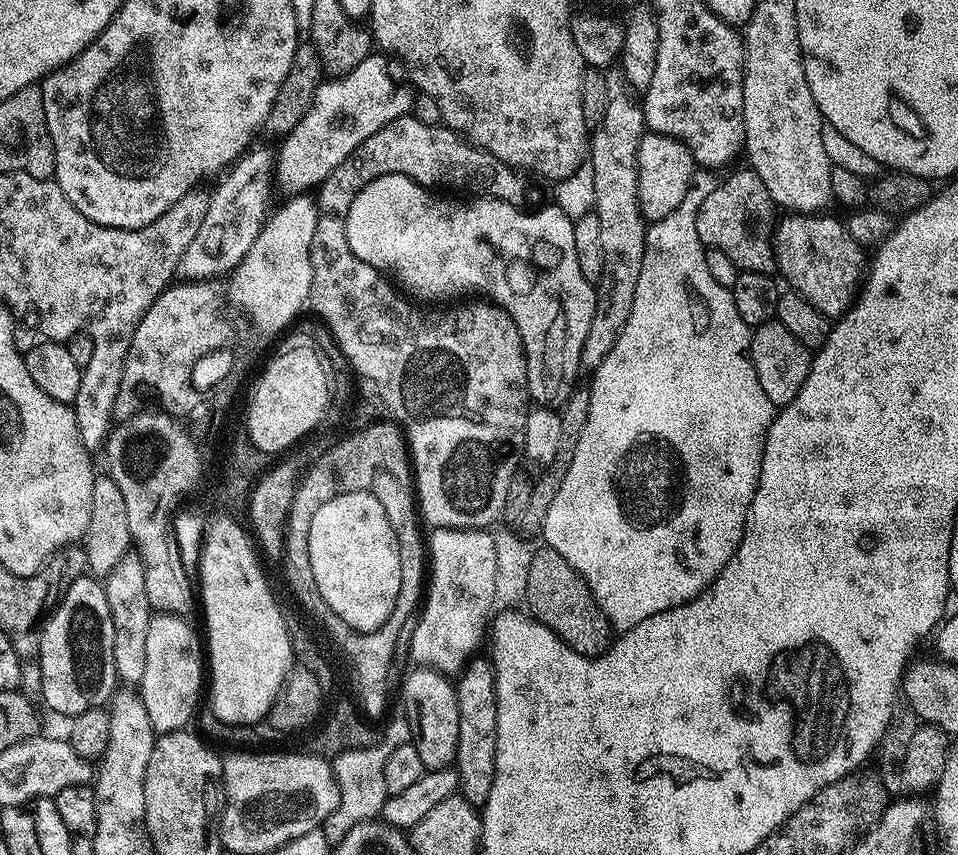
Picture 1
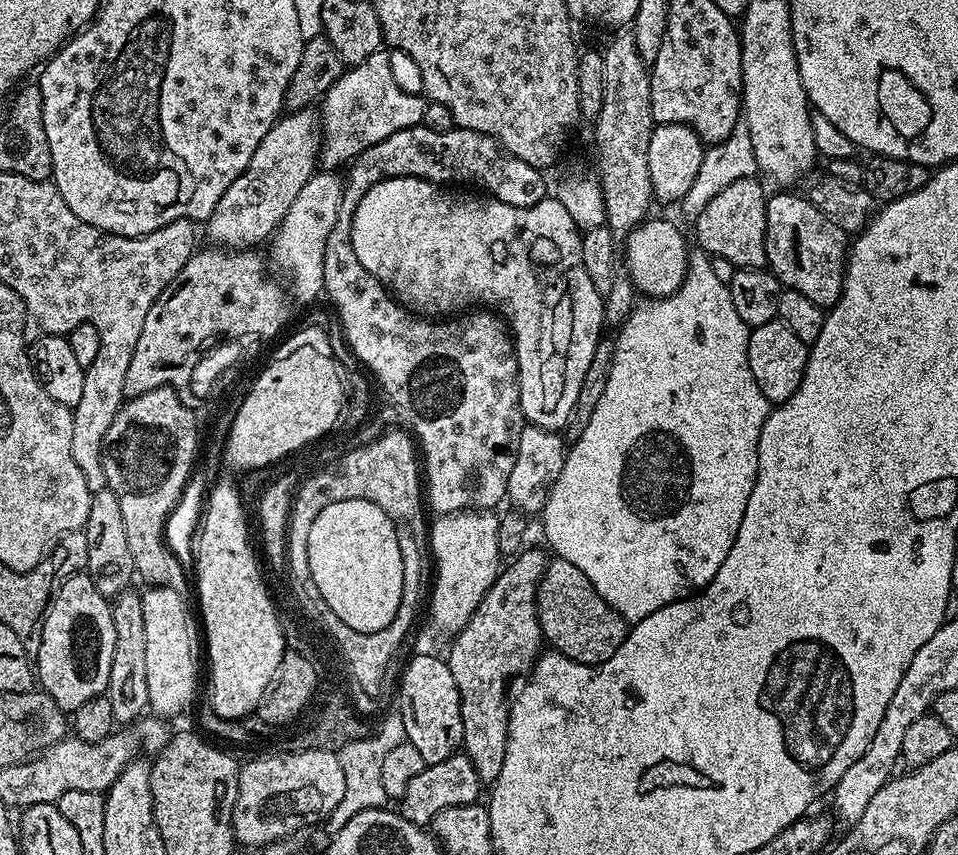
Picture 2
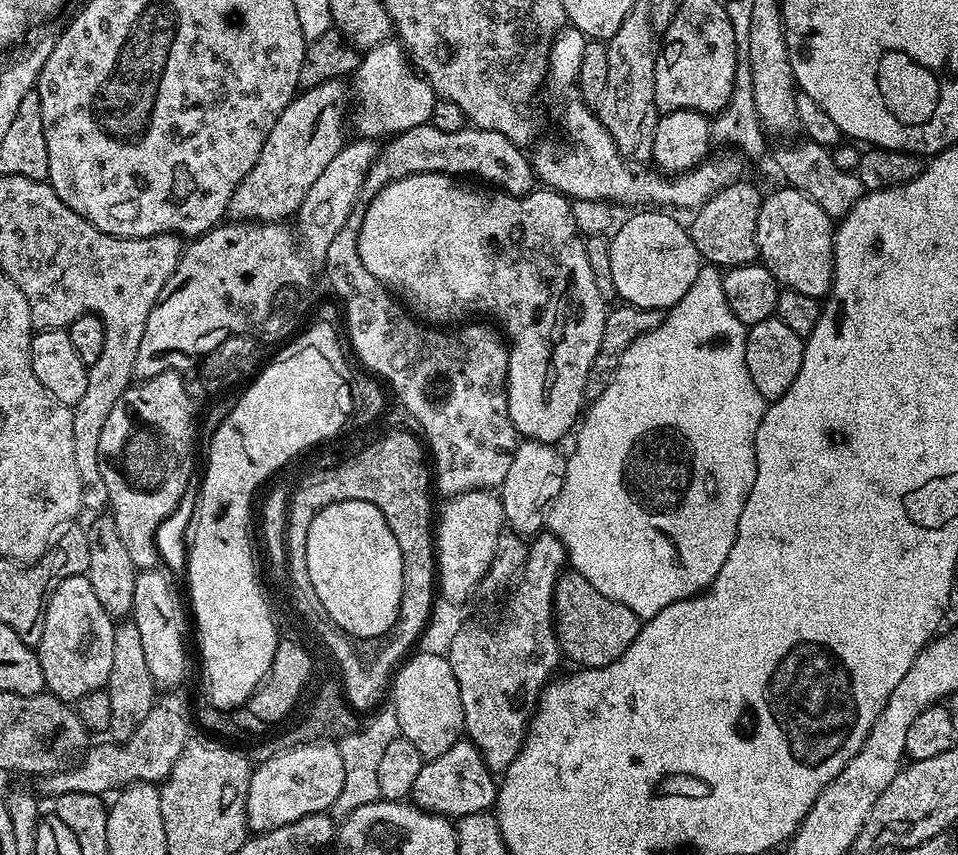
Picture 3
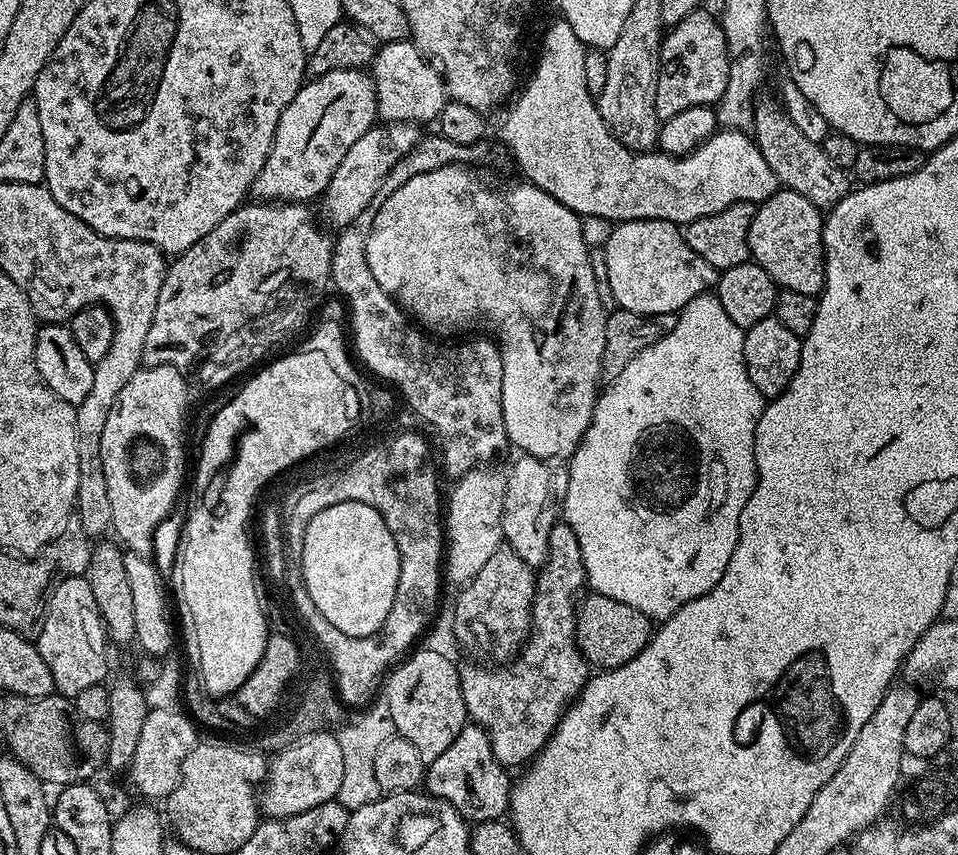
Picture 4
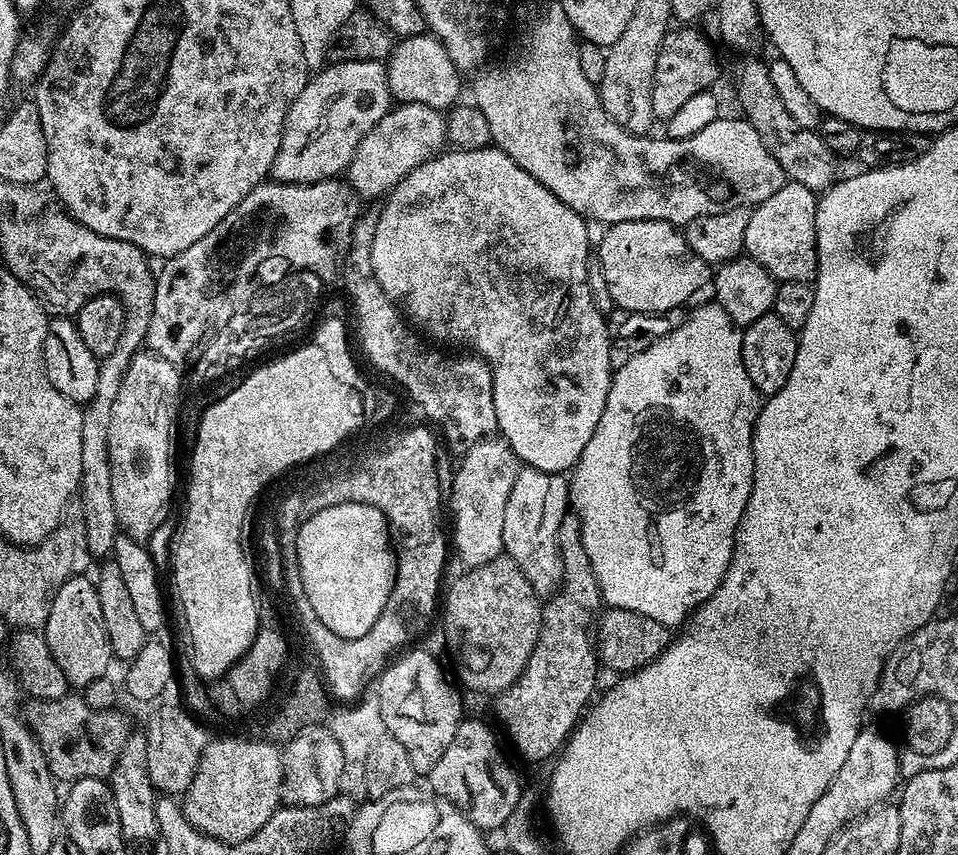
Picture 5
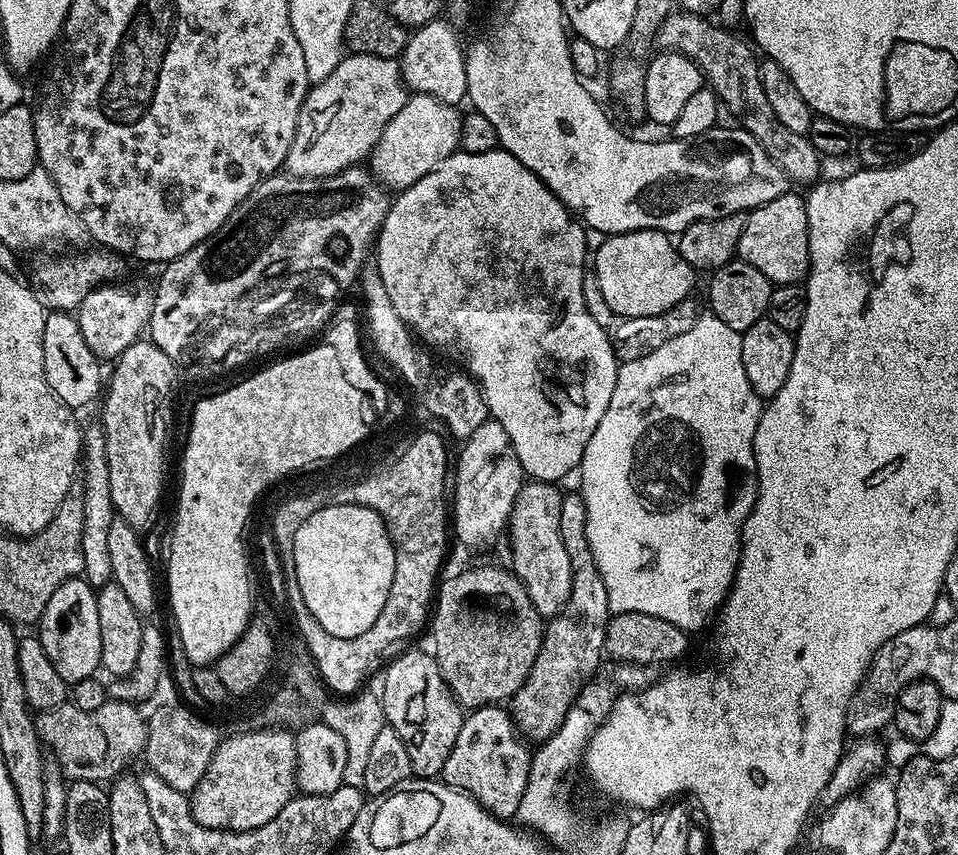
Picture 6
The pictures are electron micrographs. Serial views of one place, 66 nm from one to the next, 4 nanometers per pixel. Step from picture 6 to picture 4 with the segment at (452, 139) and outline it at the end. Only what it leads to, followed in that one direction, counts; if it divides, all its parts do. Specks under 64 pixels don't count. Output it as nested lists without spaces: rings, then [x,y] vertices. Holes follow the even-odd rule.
[[[377,122],[373,124],[354,146],[346,153],[346,158],[334,170],[334,176],[326,186],[322,203],[324,203],[324,216],[330,223],[336,224],[337,229],[347,226],[366,206],[370,206],[378,186],[382,186],[382,178],[390,174],[390,170],[395,166],[403,156],[410,154],[410,150],[415,146],[422,135],[421,129],[412,122]]]

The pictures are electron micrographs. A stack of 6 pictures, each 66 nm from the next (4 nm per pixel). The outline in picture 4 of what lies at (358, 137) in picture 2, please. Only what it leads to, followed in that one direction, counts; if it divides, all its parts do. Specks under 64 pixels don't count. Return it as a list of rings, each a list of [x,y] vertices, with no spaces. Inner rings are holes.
[[[411,39],[381,43],[376,59],[370,65],[370,75],[376,83],[376,115],[384,122],[435,121],[442,106],[450,99],[448,90],[444,87],[444,78],[436,65],[420,53]]]

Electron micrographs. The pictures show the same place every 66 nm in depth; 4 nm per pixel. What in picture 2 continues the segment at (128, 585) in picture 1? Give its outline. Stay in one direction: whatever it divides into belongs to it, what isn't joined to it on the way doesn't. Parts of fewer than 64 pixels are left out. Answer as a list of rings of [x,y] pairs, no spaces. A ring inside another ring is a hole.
[[[125,590],[112,604],[114,618],[114,658],[110,662],[108,691],[117,725],[132,726],[149,711],[146,690],[146,625],[142,618],[141,593]]]

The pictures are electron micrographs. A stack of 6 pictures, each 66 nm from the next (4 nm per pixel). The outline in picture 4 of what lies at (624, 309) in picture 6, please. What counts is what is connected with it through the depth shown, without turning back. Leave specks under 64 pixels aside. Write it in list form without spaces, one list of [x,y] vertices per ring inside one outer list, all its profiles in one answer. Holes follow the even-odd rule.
[[[640,219],[621,221],[613,228],[602,251],[606,258],[607,281],[619,309],[645,318],[659,318],[666,313],[679,313],[693,298],[715,287],[717,269],[690,248],[679,225],[669,220]]]

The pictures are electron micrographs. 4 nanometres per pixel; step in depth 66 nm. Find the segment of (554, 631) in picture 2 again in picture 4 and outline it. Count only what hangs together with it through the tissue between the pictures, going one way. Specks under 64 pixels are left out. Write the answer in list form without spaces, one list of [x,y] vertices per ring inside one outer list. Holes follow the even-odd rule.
[[[593,591],[579,601],[576,610],[576,644],[593,669],[607,670],[630,662],[630,658],[647,646],[653,631],[654,624],[650,617],[634,610],[634,606],[626,606],[626,602],[614,602],[614,598],[606,598]]]

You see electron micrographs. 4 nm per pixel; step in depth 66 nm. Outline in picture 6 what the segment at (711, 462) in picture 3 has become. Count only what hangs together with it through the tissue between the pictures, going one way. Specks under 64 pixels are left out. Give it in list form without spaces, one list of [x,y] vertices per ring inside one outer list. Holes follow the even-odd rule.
[[[701,314],[686,334],[661,339],[660,345],[650,354],[625,360],[617,367],[610,406],[606,406],[606,414],[602,414],[602,422],[598,422],[594,434],[590,434],[590,442],[586,442],[578,469],[578,494],[586,506],[586,538],[590,542],[590,554],[594,554],[594,562],[598,562],[598,574],[602,574],[602,582],[606,582],[609,613],[650,614],[654,618],[674,622],[674,626],[689,634],[695,634],[711,616],[713,619],[719,613],[732,588],[736,568],[740,565],[740,535],[744,523],[756,505],[758,478],[752,443],[761,411],[762,398],[754,386],[750,386],[750,378],[746,378],[746,370],[742,367],[741,333],[730,330],[722,318],[711,314]]]

